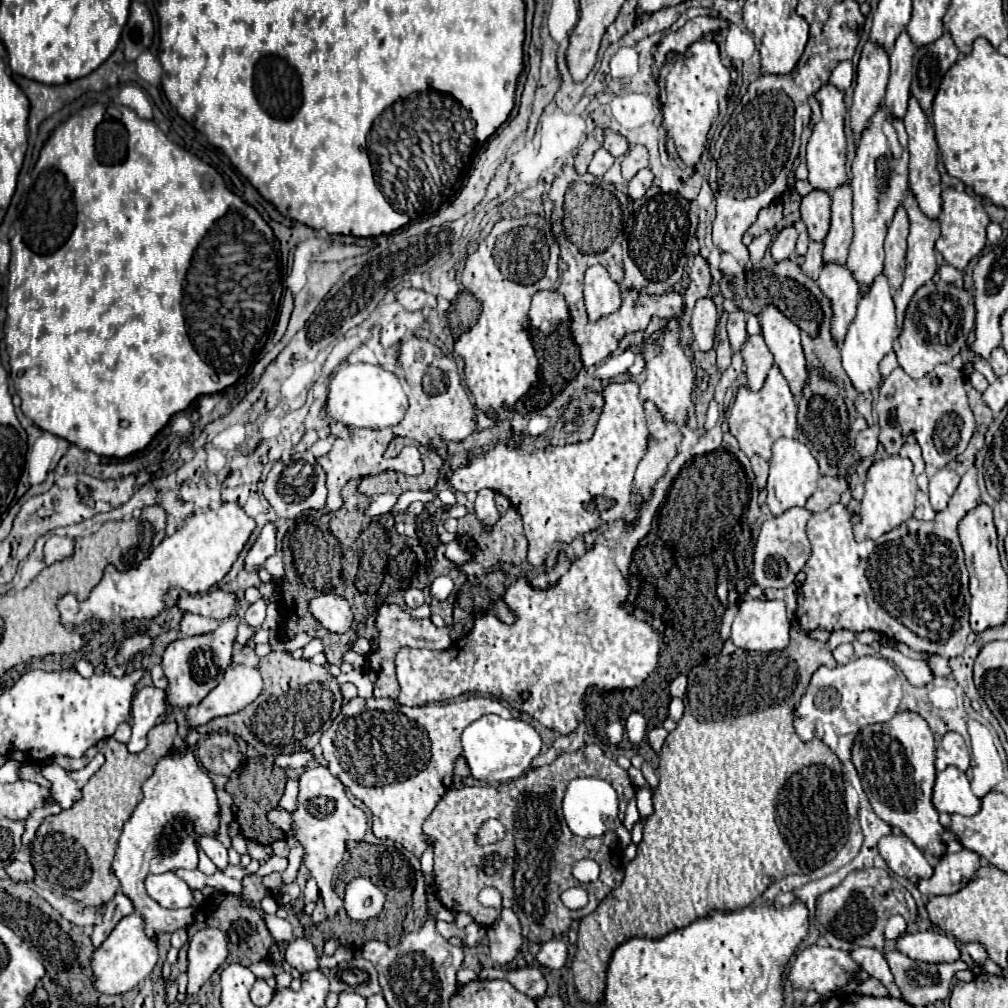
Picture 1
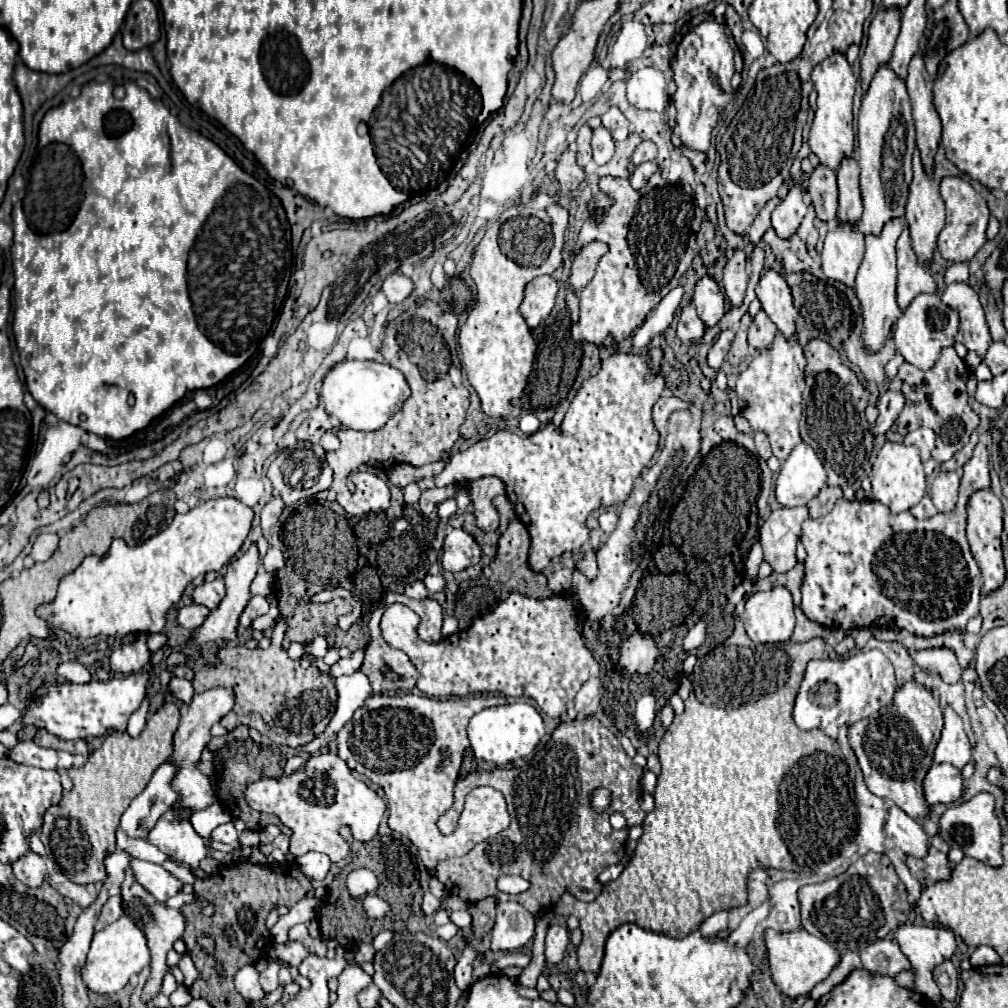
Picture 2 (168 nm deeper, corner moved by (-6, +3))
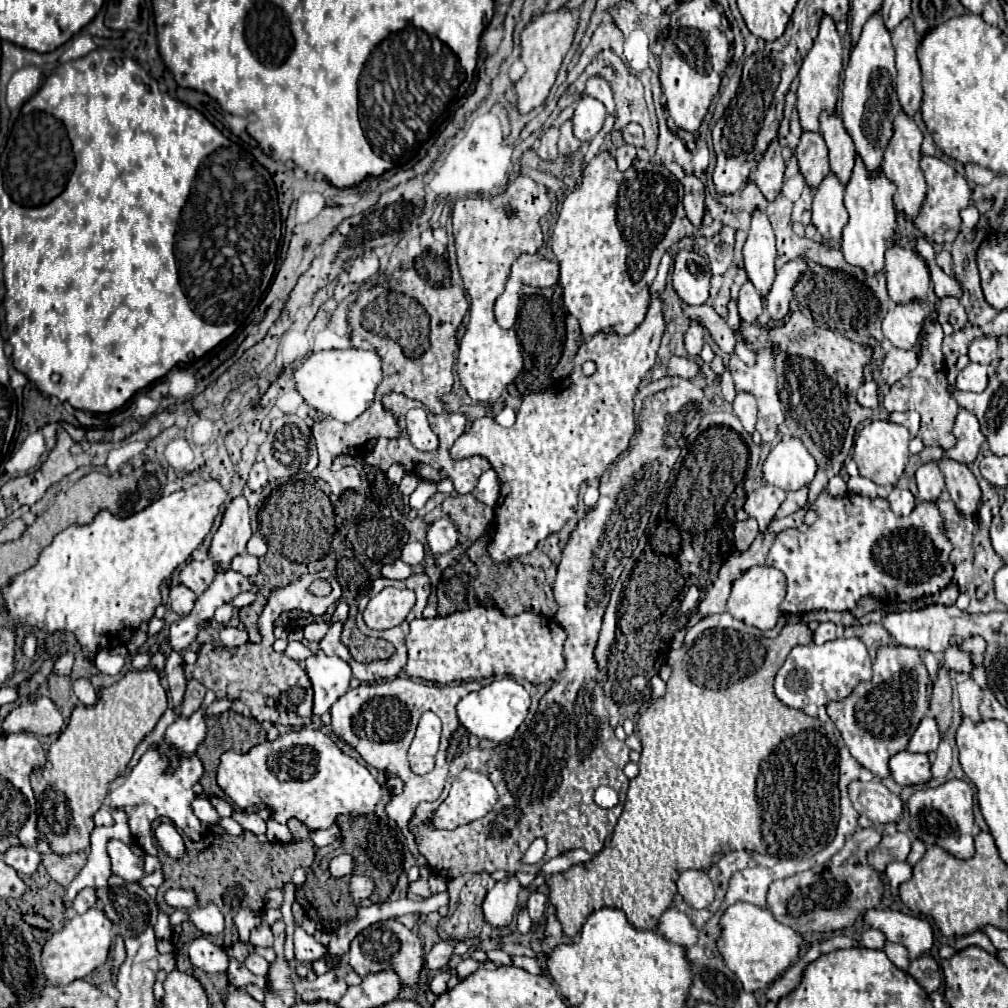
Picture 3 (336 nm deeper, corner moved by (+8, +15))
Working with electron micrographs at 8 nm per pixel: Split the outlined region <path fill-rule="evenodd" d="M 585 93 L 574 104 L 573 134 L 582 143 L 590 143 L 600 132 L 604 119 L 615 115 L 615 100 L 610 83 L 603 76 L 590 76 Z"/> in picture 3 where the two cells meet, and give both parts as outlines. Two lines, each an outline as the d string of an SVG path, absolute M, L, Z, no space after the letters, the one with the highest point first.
M595 75L590 76L585 85L585 94L603 102L608 115L615 115L615 100L613 99L613 90L610 83L603 76Z
M585 93L574 104L574 116L572 116L573 134L582 143L590 143L600 132L604 119L607 116L607 108L603 102L588 96Z

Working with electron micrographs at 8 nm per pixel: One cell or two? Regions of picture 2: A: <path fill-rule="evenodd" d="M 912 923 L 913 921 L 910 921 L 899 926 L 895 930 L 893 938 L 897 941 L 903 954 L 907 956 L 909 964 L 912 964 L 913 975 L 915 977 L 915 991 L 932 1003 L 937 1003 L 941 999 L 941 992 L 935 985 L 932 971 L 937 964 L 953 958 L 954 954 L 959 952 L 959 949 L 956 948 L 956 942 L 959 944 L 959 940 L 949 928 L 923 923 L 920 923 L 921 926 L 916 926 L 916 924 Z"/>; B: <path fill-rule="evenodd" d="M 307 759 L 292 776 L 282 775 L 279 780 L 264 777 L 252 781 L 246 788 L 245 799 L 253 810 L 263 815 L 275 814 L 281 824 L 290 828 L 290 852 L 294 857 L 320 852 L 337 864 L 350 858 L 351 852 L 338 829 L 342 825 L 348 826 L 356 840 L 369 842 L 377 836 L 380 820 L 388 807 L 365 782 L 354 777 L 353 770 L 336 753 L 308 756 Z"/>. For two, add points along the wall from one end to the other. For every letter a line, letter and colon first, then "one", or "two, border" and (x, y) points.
A: one
B: one

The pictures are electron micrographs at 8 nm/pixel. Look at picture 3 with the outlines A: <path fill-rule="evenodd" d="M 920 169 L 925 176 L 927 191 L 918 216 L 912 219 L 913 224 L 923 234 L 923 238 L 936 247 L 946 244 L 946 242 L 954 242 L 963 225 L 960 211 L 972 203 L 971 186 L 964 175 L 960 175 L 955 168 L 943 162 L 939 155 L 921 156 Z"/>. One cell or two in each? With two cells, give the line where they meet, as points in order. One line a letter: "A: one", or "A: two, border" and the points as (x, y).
A: one

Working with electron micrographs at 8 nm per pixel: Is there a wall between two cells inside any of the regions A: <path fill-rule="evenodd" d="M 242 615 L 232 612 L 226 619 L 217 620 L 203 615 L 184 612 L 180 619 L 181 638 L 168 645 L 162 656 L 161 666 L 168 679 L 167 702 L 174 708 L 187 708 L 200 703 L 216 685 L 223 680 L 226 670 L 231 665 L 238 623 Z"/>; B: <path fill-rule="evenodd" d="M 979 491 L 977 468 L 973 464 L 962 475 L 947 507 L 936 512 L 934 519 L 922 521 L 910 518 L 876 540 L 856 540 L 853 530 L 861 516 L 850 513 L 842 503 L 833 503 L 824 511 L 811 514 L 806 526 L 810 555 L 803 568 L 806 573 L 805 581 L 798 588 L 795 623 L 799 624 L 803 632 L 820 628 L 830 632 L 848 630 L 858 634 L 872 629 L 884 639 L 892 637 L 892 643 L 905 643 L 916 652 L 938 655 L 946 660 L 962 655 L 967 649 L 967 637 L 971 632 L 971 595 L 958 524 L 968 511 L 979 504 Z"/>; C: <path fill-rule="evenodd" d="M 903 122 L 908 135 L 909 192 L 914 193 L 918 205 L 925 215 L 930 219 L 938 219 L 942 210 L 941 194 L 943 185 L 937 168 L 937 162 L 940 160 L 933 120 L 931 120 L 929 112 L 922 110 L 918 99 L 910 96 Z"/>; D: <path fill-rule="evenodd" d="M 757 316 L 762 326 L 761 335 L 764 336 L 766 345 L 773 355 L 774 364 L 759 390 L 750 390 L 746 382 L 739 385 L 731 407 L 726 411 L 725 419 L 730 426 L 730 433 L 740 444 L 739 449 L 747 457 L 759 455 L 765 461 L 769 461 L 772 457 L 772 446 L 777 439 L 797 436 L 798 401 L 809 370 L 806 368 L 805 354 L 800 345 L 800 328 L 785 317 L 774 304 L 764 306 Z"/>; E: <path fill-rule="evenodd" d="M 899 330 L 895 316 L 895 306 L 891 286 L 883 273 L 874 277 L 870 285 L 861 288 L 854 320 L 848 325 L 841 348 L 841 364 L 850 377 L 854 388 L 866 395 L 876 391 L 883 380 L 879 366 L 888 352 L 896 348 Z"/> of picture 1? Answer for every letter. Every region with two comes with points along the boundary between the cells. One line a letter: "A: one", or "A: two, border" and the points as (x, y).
A: two, border (219, 620), (213, 630), (181, 638)
B: one
C: one
D: two, border (775, 363), (787, 381), (793, 395), (798, 400)
E: one

